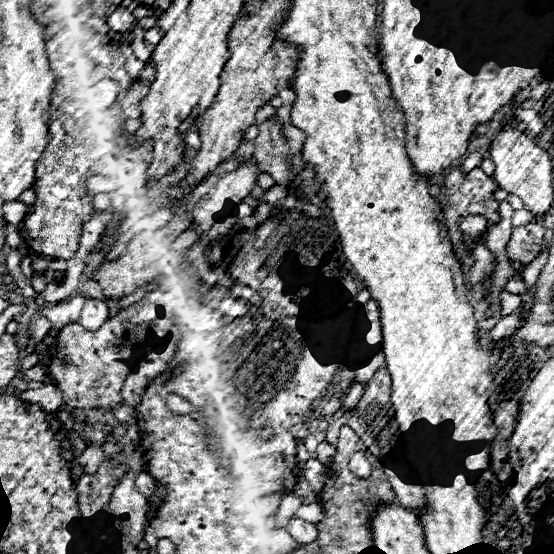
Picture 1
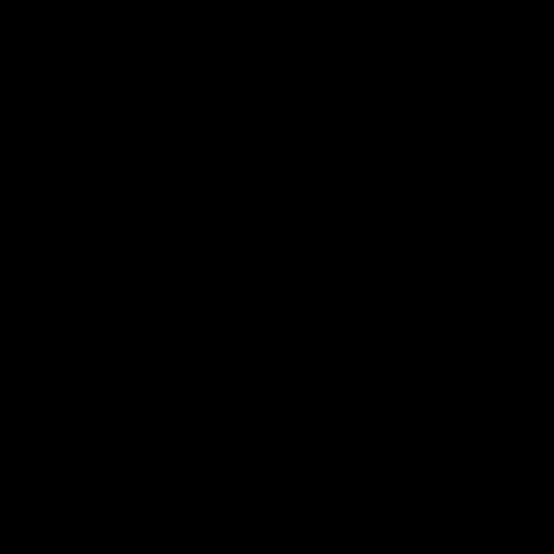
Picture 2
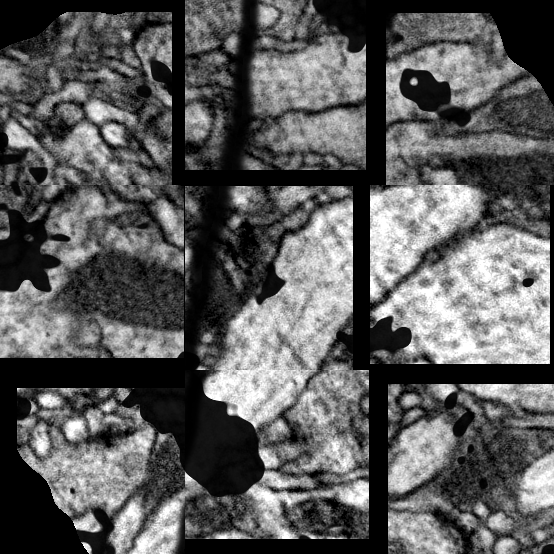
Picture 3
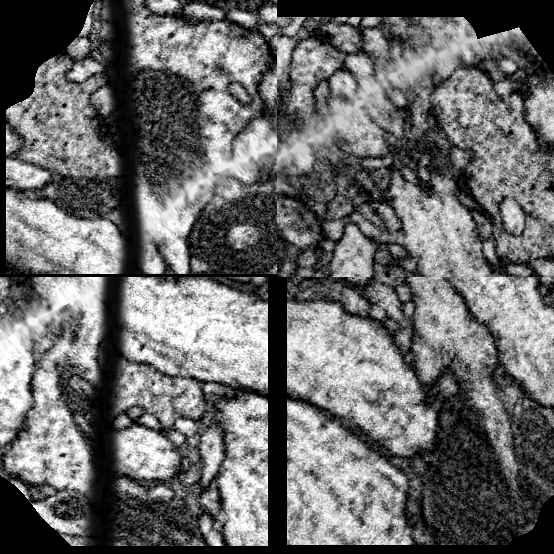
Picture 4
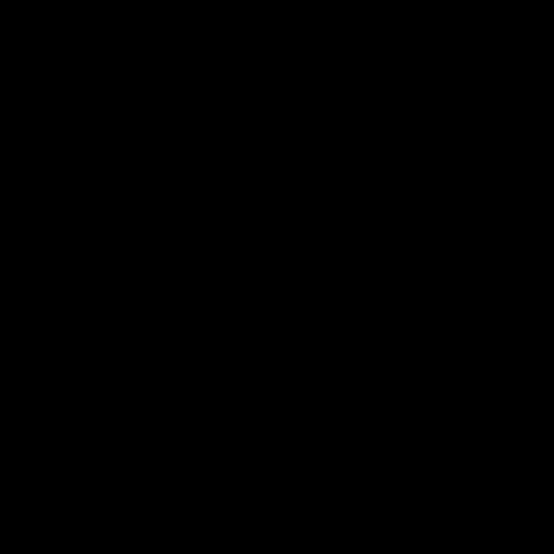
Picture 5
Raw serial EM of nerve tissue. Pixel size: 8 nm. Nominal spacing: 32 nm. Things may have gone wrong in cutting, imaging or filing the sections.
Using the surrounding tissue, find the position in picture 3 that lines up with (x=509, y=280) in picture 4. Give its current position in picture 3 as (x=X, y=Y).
(x=339, y=56)

